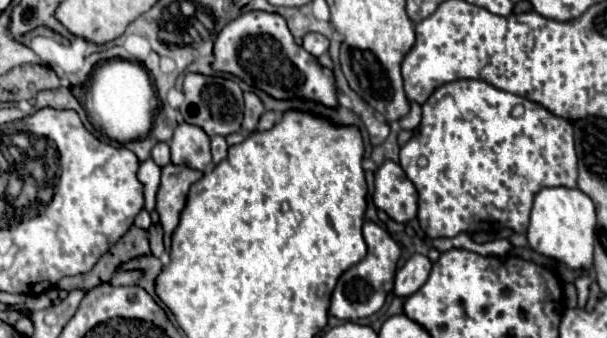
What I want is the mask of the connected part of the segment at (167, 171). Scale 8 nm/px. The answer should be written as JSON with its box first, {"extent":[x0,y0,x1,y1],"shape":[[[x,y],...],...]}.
{"extent":[157,164,203,250],"shape":[[[167,164],[161,170],[161,184],[157,192],[157,212],[161,226],[165,230],[165,248],[169,250],[171,246],[171,234],[179,224],[179,214],[185,206],[187,192],[193,182],[197,182],[203,176],[203,172],[177,166],[177,164]]]}

